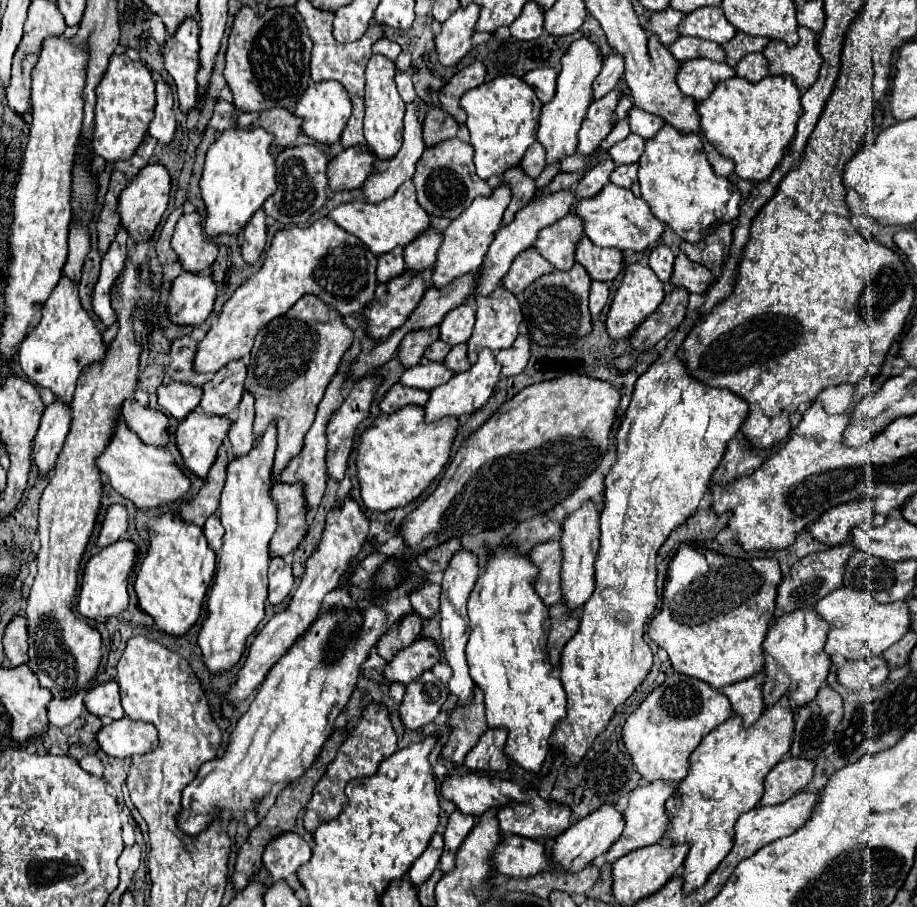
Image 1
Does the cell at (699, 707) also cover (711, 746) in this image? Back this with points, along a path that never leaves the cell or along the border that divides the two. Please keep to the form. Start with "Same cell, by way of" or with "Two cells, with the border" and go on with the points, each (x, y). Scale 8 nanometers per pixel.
Two cells, with the border (676, 786), (687, 776), (690, 764), (689, 758), (701, 745), (703, 738), (715, 730), (717, 726), (730, 720), (734, 715)

